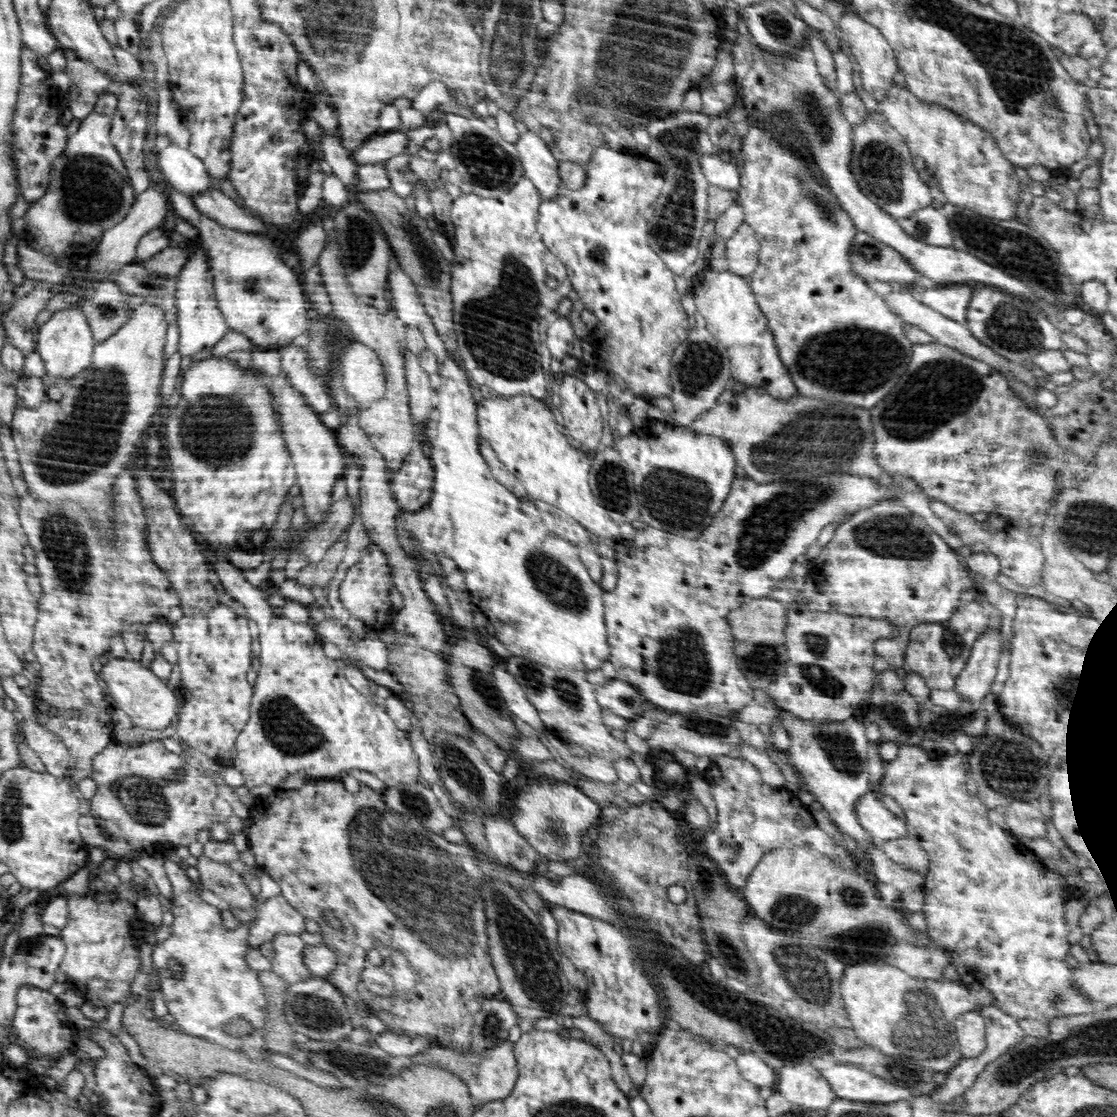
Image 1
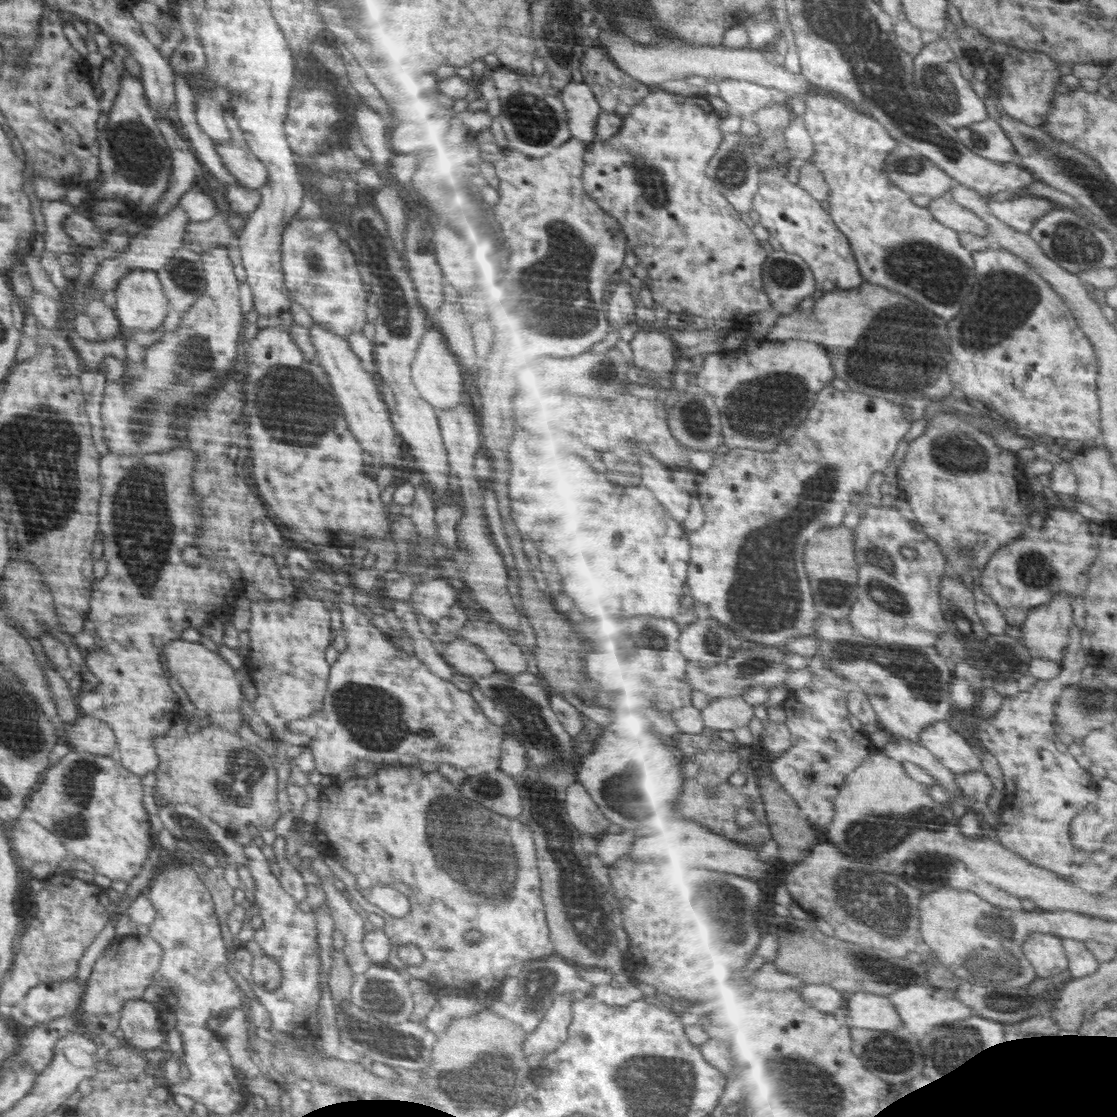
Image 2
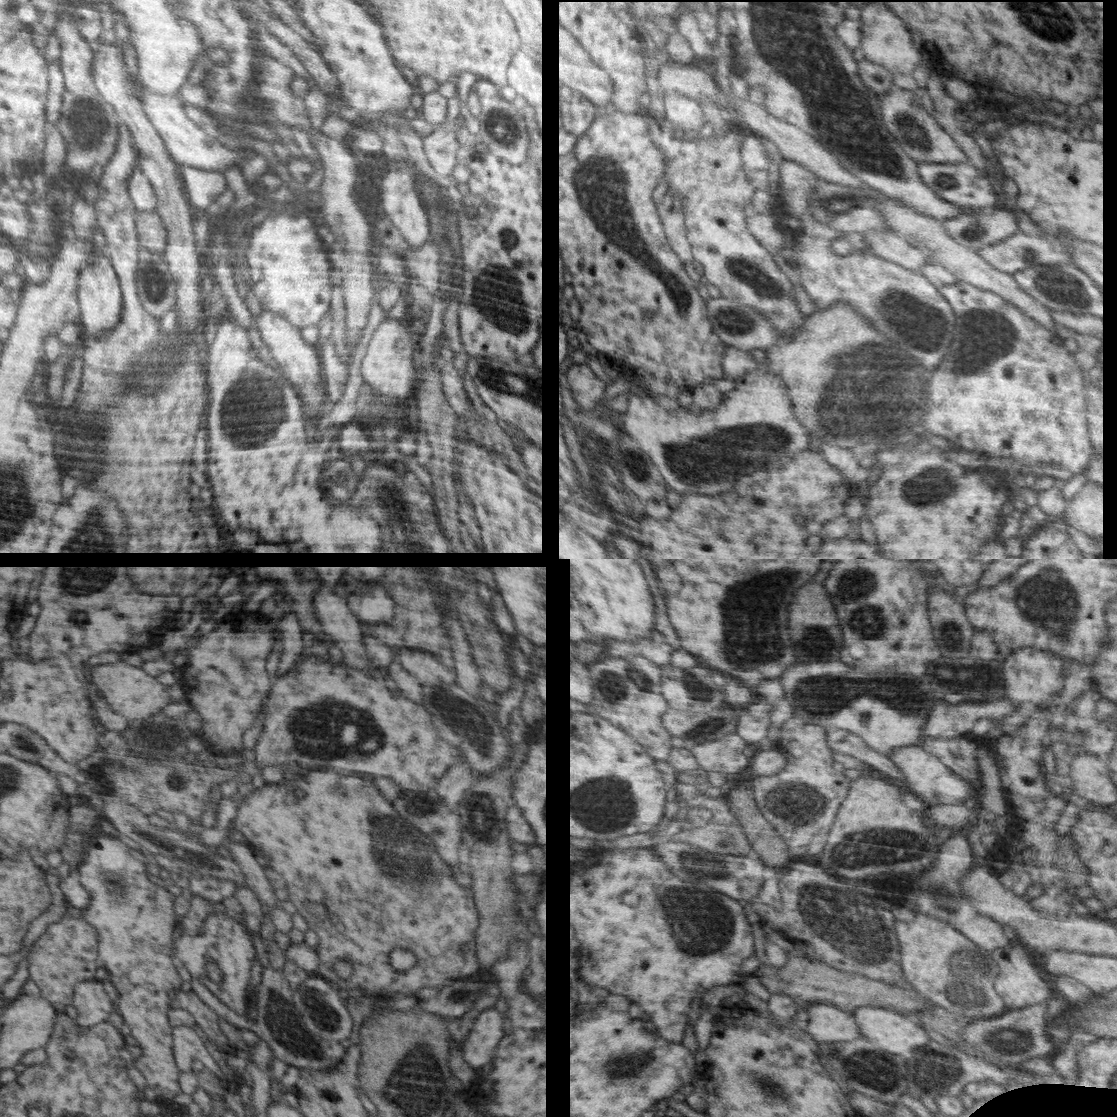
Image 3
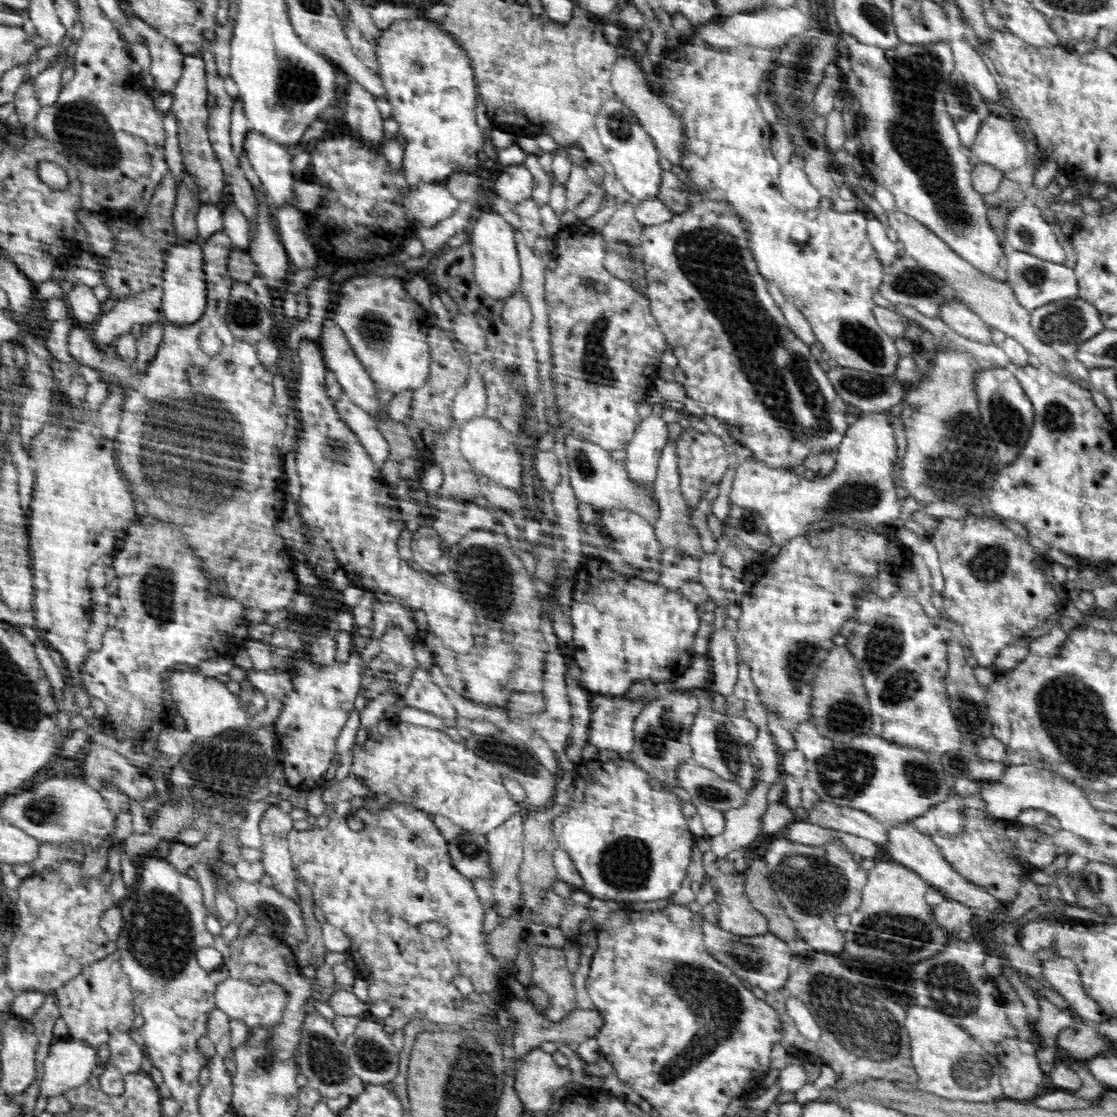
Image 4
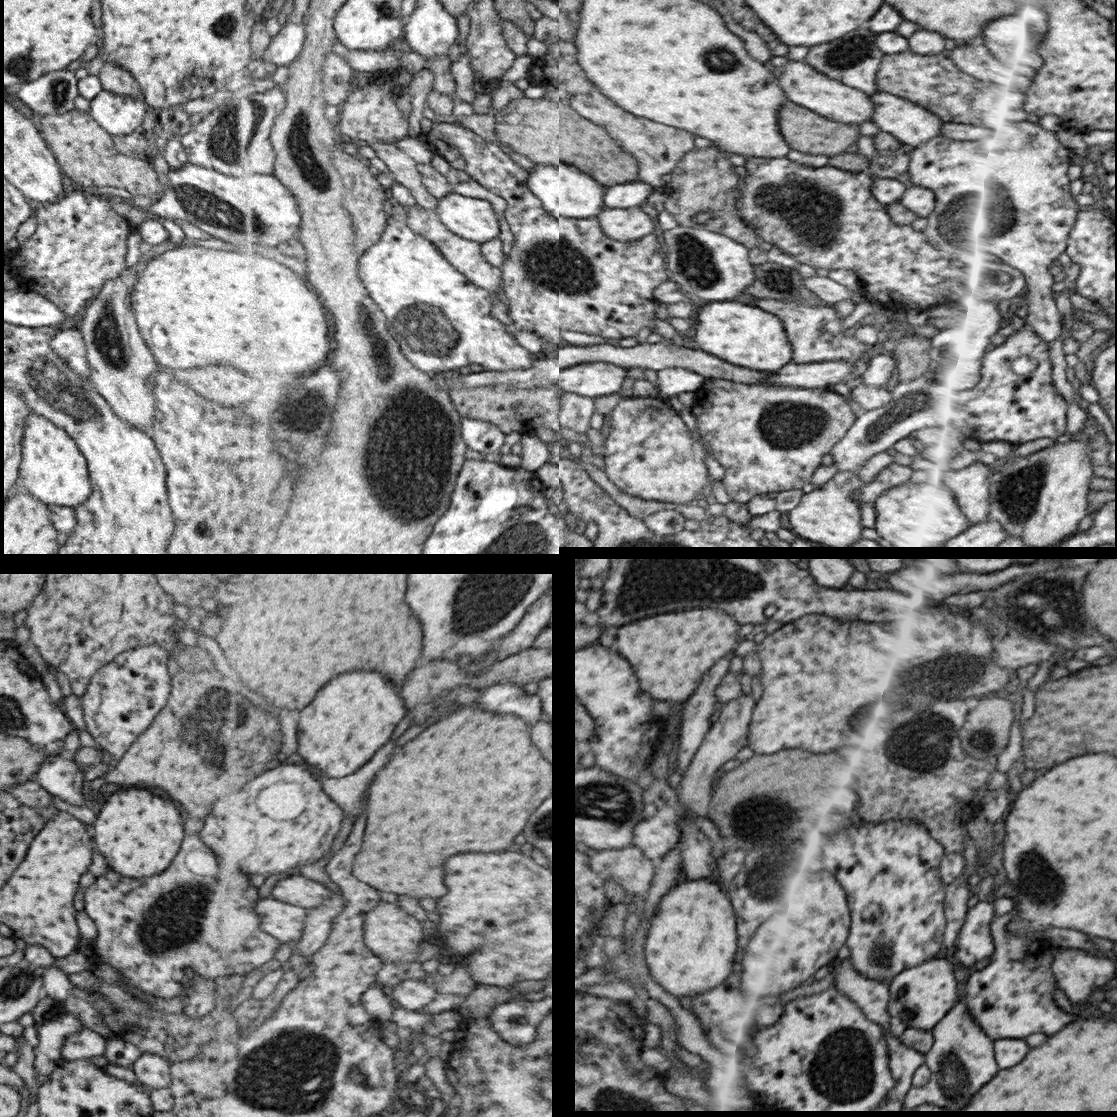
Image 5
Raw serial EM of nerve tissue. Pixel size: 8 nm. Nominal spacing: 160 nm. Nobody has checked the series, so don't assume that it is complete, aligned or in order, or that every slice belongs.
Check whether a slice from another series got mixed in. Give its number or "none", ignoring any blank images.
5

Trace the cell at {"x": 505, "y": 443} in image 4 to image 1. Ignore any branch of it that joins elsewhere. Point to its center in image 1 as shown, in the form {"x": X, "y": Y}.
{"x": 364, "y": 376}

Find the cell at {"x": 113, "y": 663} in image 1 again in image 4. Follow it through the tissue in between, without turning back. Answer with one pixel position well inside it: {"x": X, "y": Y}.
{"x": 208, "y": 707}

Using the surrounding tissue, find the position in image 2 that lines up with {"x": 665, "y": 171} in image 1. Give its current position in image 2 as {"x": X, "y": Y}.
{"x": 719, "y": 108}

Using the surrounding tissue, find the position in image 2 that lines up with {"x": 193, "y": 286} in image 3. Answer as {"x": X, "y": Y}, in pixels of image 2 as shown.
{"x": 230, "y": 284}

